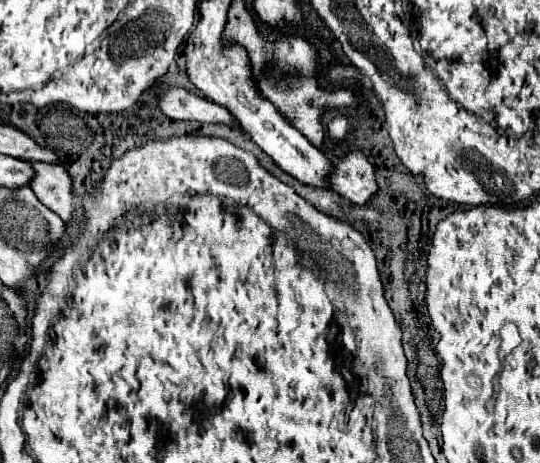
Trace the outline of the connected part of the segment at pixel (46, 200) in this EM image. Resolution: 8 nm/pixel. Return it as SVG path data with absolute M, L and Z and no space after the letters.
M33 163L35 179L31 181L31 189L37 193L39 201L53 209L65 223L73 219L75 203L73 203L73 177L61 165Z

